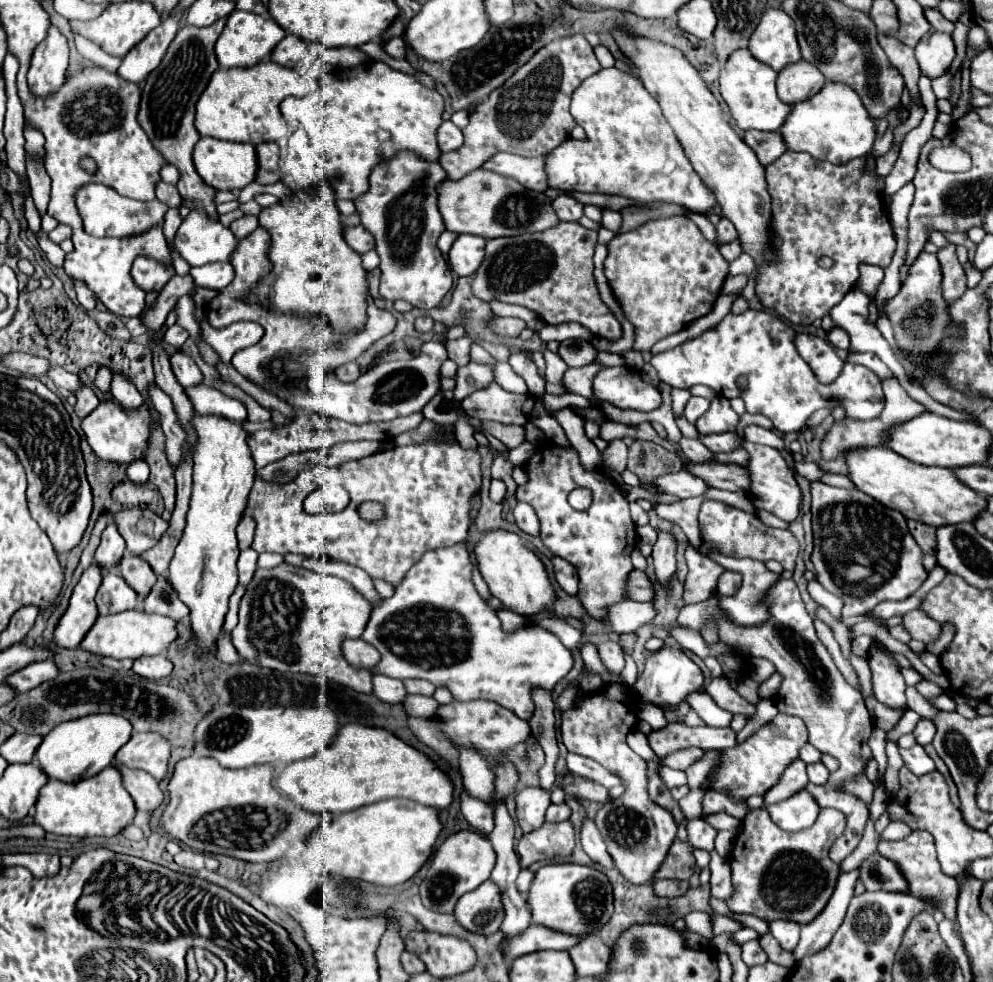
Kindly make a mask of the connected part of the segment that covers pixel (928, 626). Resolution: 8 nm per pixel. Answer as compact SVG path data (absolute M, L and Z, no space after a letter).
M920 608L906 612L902 616L902 626L908 630L908 634L914 640L920 640L924 644L936 640L940 634L940 624L934 624L934 620L930 620L926 612L922 612Z

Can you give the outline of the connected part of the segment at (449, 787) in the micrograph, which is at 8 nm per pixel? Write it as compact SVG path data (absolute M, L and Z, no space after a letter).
M362 724L342 726L336 734L336 740L328 748L310 758L288 764L278 774L276 788L280 790L280 795L292 798L288 800L294 800L304 810L326 810L330 814L350 812L386 798L408 798L444 810L454 798L452 778L440 770L430 756L422 754L384 728Z

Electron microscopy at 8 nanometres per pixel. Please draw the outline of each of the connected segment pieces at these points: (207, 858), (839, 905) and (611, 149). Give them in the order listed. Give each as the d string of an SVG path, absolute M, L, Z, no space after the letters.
M182 850L180 854L174 856L174 862L182 868L206 868L206 870L216 870L218 868L218 860L210 854L202 854L202 852L190 852L190 850Z
M854 868L850 872L840 872L834 894L830 898L830 902L826 904L826 908L810 922L802 926L802 934L800 934L800 942L794 950L794 958L796 962L802 960L802 956L822 950L834 936L834 932L840 928L850 896L854 894L854 886L858 880L860 870Z
M606 68L590 76L574 92L570 114L588 138L584 142L565 140L554 154L546 156L552 188L618 194L644 204L672 202L696 214L708 214L716 206L714 192L696 174L658 102L634 74Z

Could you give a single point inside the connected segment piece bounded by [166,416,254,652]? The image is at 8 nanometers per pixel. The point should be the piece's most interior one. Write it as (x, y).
(203, 573)

